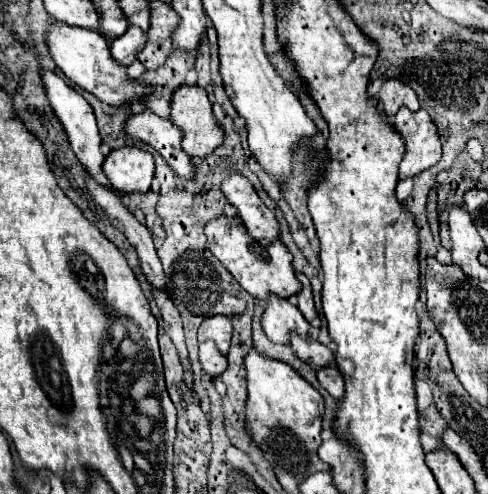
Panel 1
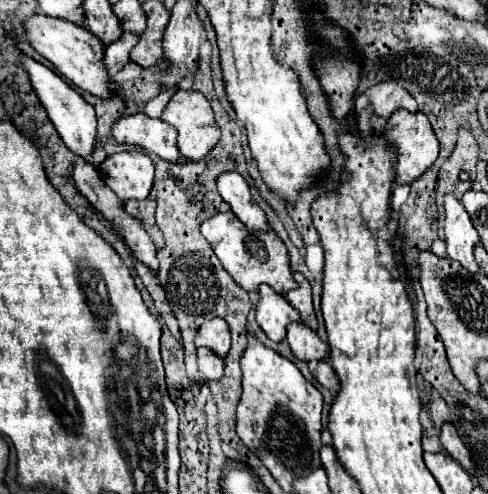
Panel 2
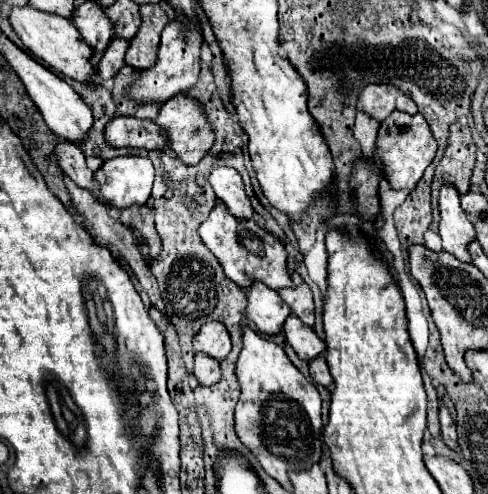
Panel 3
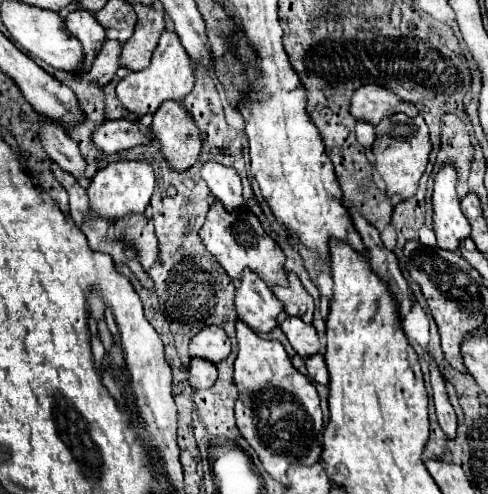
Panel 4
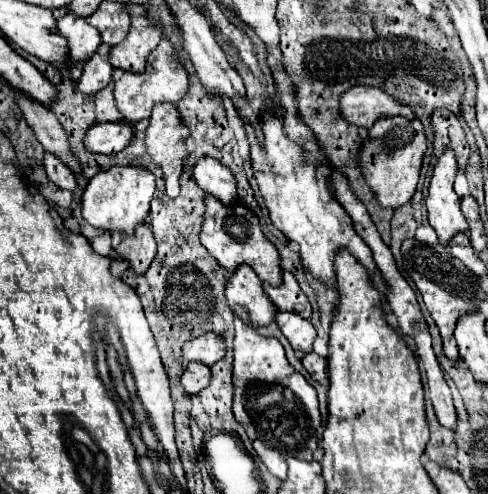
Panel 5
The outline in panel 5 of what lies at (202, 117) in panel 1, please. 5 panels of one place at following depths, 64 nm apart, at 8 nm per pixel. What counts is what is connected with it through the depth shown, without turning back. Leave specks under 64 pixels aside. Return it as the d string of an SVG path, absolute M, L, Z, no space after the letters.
M156 104L146 130L148 154L164 170L166 190L170 198L180 194L178 178L182 174L184 158L188 156L188 128L180 120L180 112L174 104Z

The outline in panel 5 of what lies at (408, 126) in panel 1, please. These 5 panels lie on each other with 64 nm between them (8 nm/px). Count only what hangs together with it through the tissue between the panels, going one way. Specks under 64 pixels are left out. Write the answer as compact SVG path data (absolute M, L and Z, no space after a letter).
M404 116L382 118L370 128L370 140L364 142L360 152L360 166L366 182L374 190L382 208L400 208L414 196L424 154L426 154L426 132L418 118L414 120L408 120Z

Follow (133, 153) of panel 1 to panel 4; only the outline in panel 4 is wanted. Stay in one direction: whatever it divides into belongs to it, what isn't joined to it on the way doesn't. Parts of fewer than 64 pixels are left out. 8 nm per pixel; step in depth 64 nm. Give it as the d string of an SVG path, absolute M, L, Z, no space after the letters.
M118 160L110 162L106 168L100 168L90 180L88 196L92 204L92 214L106 216L110 222L116 222L128 212L144 212L154 190L154 170L150 162L144 160Z

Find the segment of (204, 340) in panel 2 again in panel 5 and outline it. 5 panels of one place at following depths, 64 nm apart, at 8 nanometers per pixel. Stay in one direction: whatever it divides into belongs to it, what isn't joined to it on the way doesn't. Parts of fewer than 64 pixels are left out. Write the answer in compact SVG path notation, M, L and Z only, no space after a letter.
M208 334L208 336L202 336L202 338L198 336L198 338L184 344L182 356L184 356L186 362L198 360L198 362L204 362L204 364L212 366L226 356L224 338L216 336L216 334Z

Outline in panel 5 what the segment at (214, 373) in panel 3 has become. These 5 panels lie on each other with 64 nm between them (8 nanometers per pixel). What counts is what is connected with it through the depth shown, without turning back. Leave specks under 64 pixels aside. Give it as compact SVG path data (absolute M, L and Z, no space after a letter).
M190 362L186 372L182 374L182 386L186 388L186 392L194 396L200 390L204 390L208 384L210 384L210 368L200 362Z

